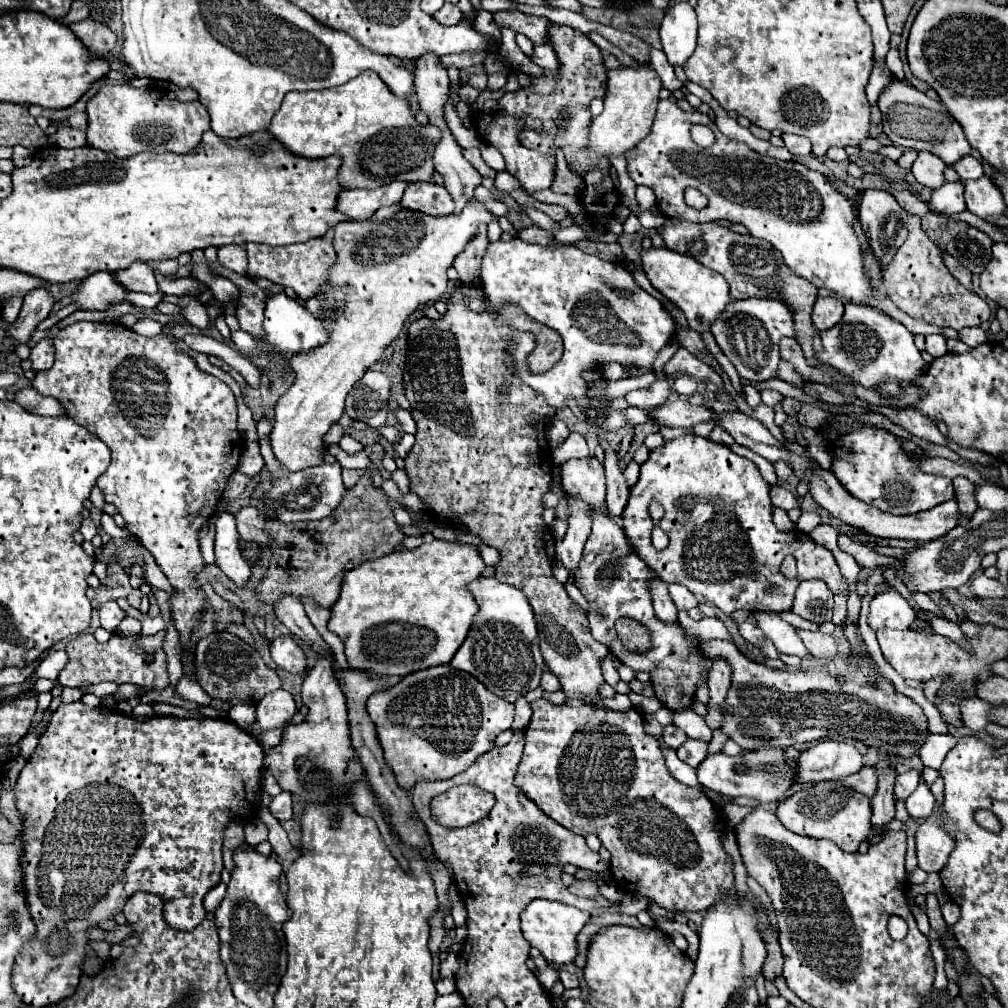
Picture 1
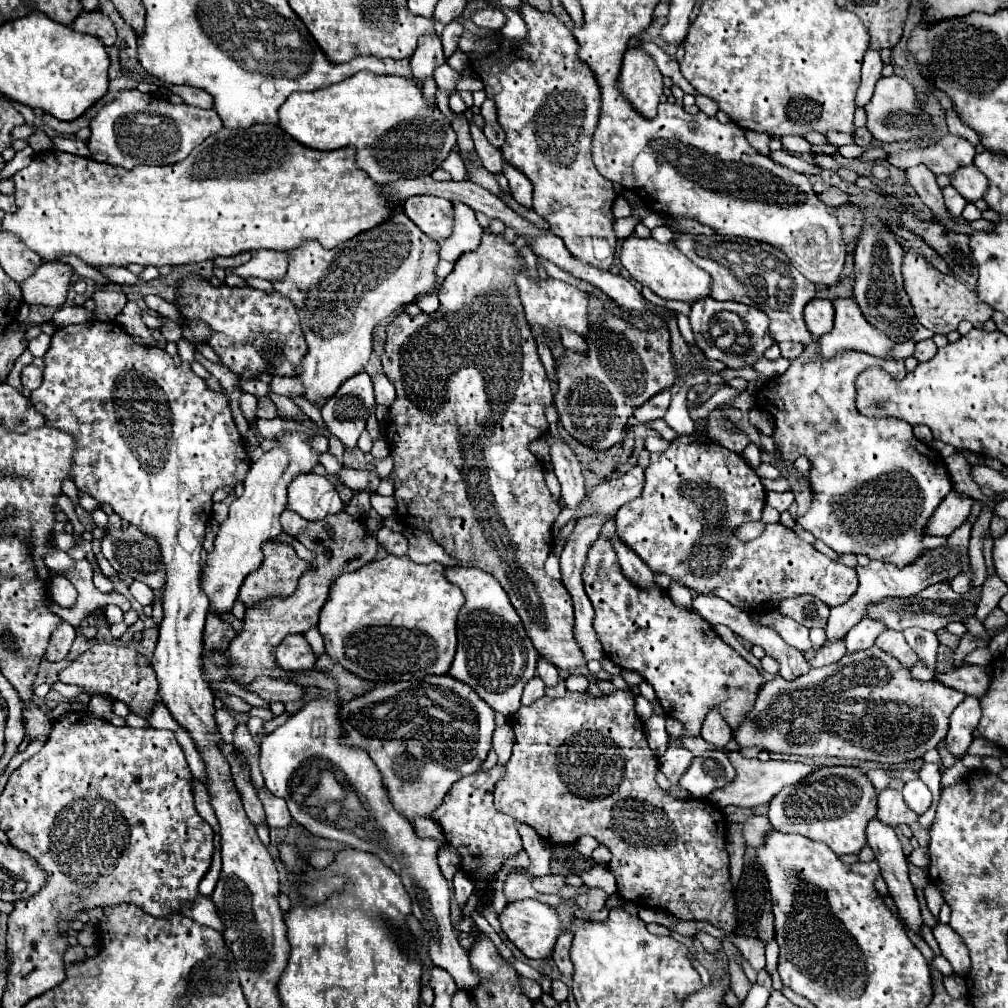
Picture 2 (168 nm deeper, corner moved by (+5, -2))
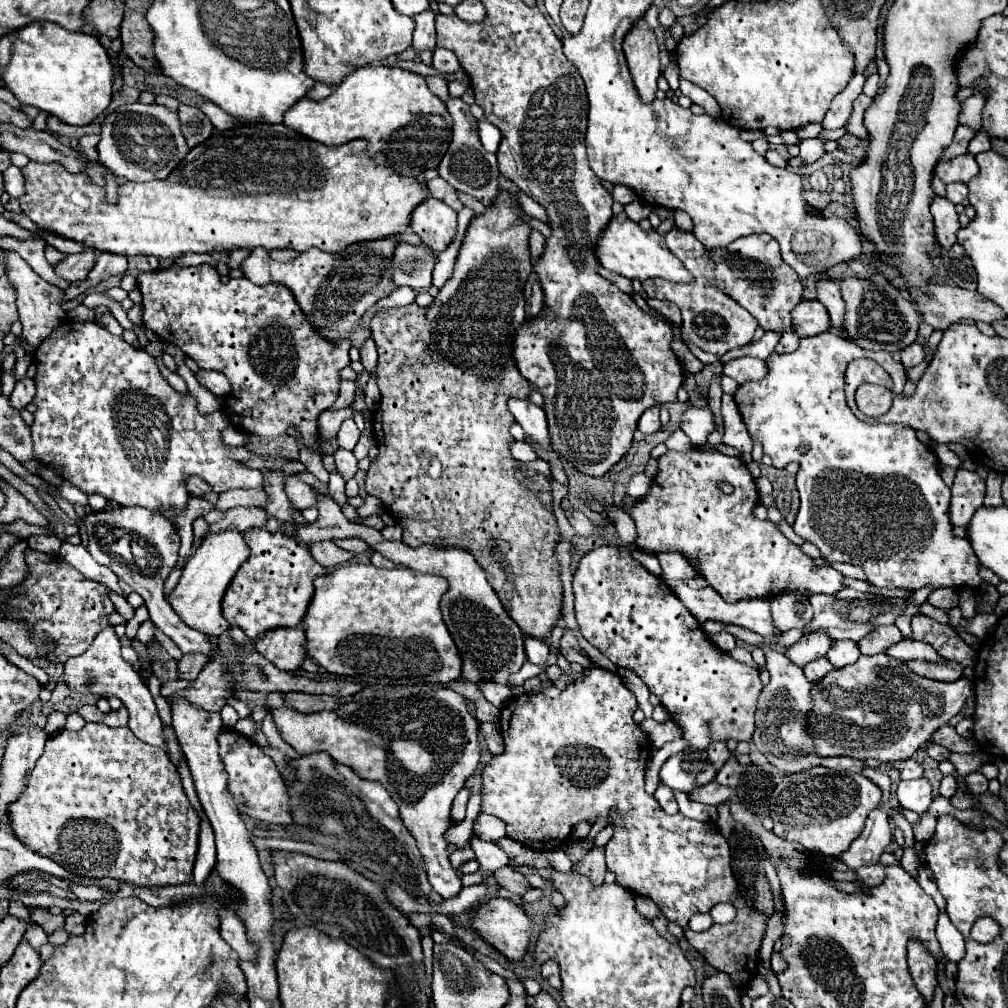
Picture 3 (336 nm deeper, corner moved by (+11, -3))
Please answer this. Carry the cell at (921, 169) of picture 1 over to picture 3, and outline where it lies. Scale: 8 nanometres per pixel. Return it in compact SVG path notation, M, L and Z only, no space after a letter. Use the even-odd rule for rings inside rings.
M932 197L930 211L934 215L934 229L936 229L936 241L942 249L950 249L952 243L956 243L956 233L960 229L958 213L954 205L944 197Z

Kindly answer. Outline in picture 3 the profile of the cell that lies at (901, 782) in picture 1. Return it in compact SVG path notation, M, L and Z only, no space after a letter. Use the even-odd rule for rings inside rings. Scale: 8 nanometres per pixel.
M878 807L878 809L870 811L864 831L850 845L850 849L840 855L840 859L850 869L858 869L862 865L876 865L880 855L888 847L890 839L892 839L892 831L890 831L888 815L884 809Z

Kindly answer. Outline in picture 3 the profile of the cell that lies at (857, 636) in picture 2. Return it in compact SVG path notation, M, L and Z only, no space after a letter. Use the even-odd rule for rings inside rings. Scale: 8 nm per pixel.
M838 639L838 641L832 643L832 647L826 653L826 657L830 659L830 663L836 669L840 669L840 667L846 667L846 665L854 663L860 657L860 647L852 639Z

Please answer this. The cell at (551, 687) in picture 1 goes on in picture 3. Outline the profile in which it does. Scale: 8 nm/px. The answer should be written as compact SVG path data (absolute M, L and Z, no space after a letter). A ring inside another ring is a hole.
M532 637L526 639L526 655L528 655L528 661L534 663L534 665L540 665L540 667L546 667L546 661L548 661L548 645L542 643L542 641L536 641Z

